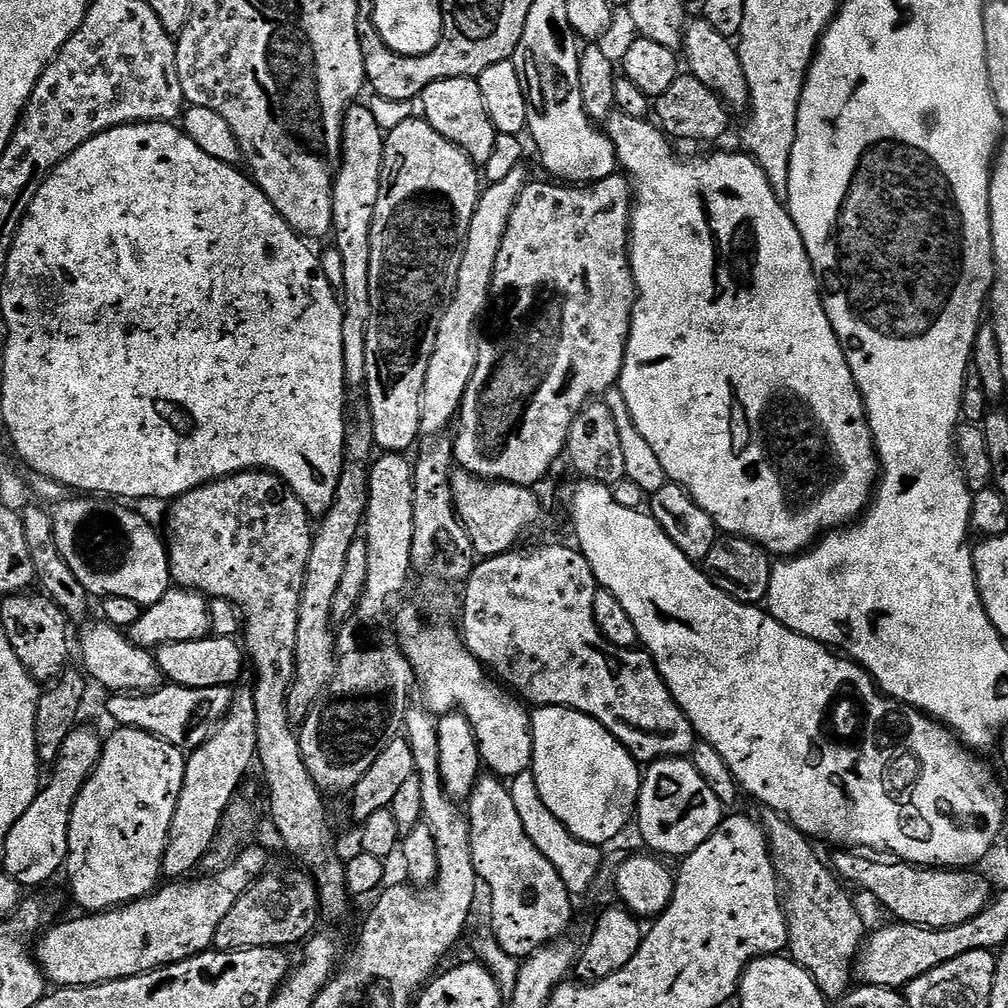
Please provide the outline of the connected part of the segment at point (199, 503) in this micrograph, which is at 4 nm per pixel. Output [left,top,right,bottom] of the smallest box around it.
[166,470,350,920]

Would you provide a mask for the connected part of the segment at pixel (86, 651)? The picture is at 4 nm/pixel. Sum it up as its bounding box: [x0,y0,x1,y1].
[80,622,162,694]

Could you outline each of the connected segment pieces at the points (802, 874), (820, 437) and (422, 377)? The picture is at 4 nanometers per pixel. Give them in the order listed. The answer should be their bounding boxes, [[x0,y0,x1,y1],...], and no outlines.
[[762,810,866,1002],[606,114,878,558],[366,118,482,453]]

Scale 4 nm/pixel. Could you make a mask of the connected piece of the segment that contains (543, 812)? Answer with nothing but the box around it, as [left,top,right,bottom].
[509,770,603,898]

